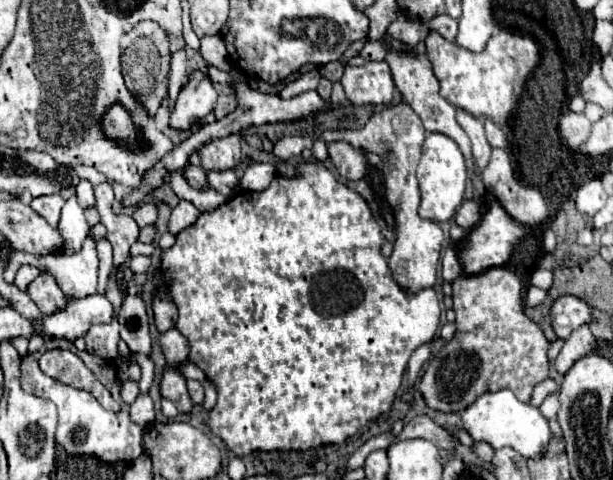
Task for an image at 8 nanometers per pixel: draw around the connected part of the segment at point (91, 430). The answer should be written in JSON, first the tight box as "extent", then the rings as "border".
{"extent":[21,353,143,461],"border":[[[39,353],[23,357],[21,361],[21,387],[25,393],[49,399],[59,409],[59,423],[55,439],[69,455],[95,455],[101,461],[135,461],[143,453],[143,429],[133,425],[129,419],[129,409],[111,413],[105,411],[99,401],[83,389],[65,385],[39,369]]]}

